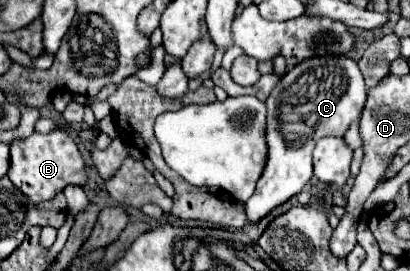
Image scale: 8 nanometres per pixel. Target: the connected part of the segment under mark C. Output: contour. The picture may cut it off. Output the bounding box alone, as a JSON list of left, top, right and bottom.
[244,54,366,222]

